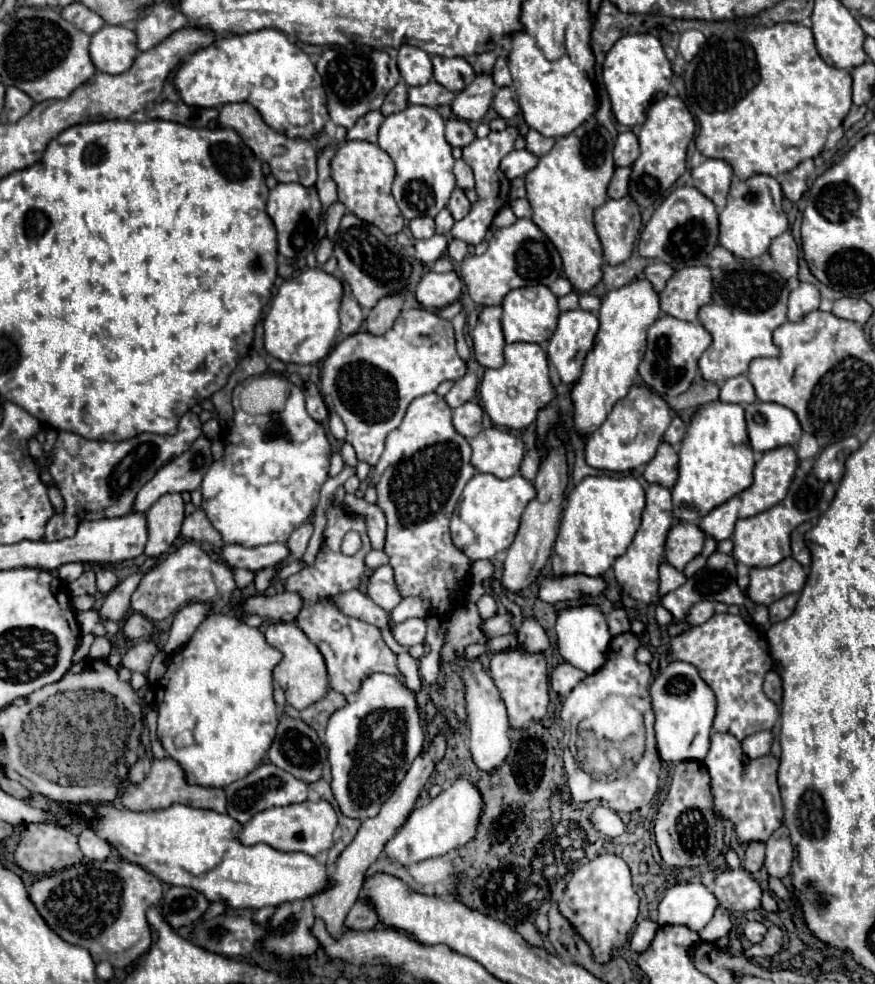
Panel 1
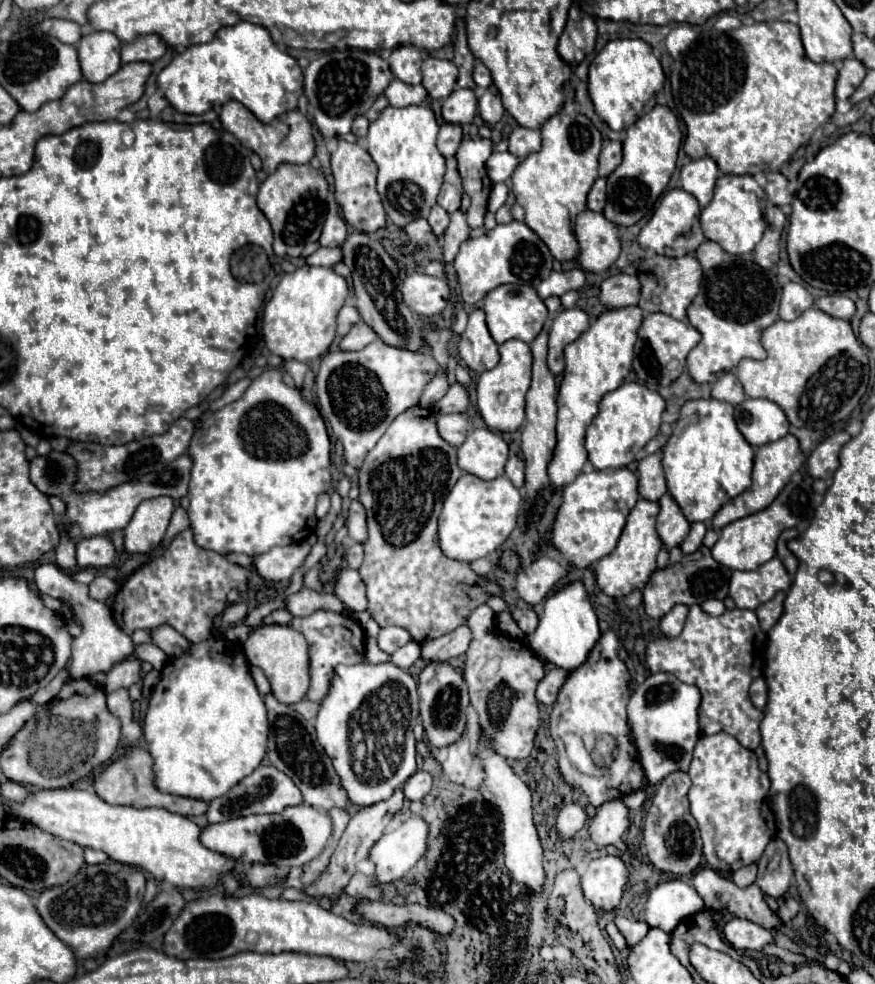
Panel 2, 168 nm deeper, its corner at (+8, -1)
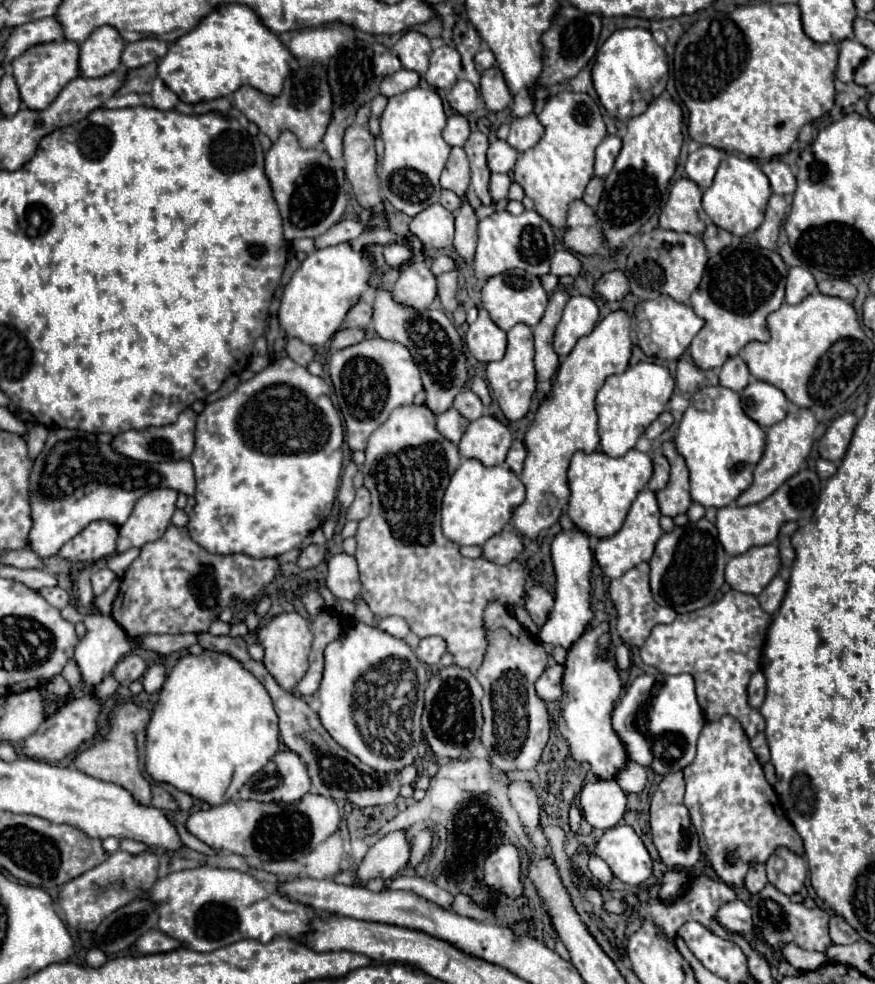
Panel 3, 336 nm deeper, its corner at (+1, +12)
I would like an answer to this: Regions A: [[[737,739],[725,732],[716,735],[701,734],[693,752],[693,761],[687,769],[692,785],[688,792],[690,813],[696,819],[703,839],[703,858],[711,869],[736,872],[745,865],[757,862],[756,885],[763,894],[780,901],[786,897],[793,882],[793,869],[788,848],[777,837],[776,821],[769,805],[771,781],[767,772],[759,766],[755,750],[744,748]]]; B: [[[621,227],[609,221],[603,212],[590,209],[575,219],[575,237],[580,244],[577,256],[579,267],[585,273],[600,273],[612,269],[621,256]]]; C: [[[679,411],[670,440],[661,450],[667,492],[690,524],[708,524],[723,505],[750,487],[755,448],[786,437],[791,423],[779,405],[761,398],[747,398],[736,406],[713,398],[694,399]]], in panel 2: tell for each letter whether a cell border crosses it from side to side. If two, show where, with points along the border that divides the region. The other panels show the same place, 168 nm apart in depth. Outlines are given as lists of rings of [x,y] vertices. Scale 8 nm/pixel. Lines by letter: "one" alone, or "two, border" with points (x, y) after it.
A: two, border (776, 836), (767, 843), (757, 861)
B: one
C: two, border (735, 406), (734, 420), (737, 428), (754, 448)

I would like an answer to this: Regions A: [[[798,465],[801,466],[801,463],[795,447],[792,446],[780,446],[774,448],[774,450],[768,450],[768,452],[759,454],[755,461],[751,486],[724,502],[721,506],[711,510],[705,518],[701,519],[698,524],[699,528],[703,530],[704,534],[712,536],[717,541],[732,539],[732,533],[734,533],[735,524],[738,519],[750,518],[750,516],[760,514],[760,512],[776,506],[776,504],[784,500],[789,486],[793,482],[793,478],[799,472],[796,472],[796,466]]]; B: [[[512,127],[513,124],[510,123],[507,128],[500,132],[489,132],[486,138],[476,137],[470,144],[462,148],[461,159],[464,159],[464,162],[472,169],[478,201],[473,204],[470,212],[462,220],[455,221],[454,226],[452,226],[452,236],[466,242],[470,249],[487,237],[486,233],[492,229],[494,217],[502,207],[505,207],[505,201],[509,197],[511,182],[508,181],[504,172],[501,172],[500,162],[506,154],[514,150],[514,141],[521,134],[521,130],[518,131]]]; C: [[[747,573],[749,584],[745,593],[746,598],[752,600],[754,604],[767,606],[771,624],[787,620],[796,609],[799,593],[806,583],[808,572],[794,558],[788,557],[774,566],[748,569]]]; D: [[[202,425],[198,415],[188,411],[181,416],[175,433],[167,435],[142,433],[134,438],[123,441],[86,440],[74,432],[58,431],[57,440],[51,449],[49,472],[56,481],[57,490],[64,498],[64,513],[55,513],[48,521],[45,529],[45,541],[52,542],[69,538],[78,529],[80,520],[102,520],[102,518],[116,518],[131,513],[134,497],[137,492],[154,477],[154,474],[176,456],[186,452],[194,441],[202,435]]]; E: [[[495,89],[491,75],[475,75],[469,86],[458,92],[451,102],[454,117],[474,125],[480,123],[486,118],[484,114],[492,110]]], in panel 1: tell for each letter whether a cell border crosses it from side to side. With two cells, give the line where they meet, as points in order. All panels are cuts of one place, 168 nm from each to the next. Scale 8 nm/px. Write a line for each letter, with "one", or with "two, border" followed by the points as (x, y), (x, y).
A: one
B: one
C: two, border (798, 593), (788, 593), (767, 606)
D: one
E: one

